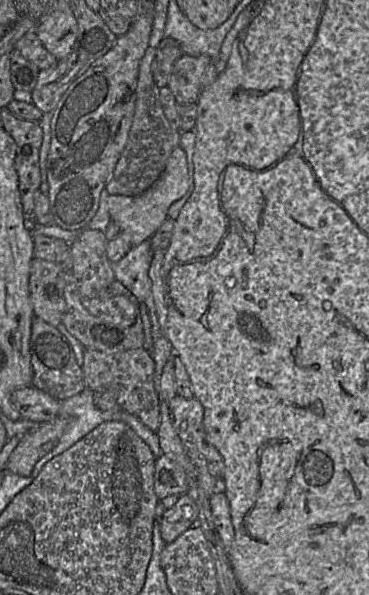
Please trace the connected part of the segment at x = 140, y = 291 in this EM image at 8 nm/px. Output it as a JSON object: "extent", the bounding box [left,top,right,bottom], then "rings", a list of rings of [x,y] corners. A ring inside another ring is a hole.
{"extent":[112,239,155,353],"rings":[[[148,239],[132,247],[122,259],[112,263],[115,280],[120,282],[140,304],[144,326],[144,348],[150,353],[154,348],[155,338],[146,299],[148,296],[153,296],[152,280],[149,277],[153,256],[154,252]]]}

